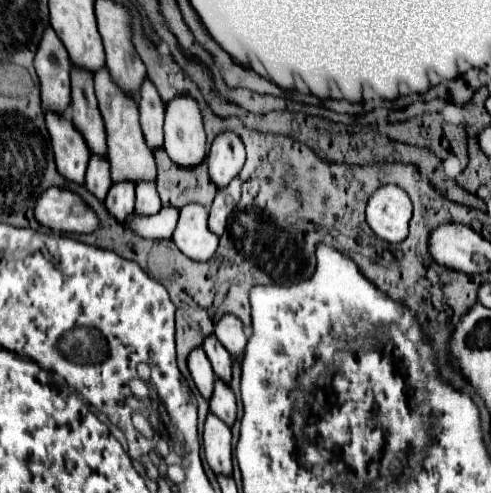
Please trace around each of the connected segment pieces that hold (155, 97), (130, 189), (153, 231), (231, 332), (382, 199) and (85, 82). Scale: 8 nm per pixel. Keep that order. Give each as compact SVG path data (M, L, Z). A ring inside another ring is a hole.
M148 79L142 85L138 109L140 109L140 125L142 125L142 133L148 143L148 149L156 151L164 145L164 139L162 139L164 105L162 105L162 99L160 99L156 87Z
M134 183L112 185L104 203L106 203L108 213L118 223L126 223L126 219L134 213Z
M164 207L156 215L150 215L150 217L132 215L126 225L146 239L170 239L176 227L176 221L178 221L178 209Z
M224 315L214 331L216 339L226 347L232 361L242 361L246 349L246 335L242 329L242 321L234 315Z
M398 185L380 187L366 205L366 221L370 229L388 243L400 243L408 237L408 221L412 217L412 201Z
M78 67L72 69L72 123L92 155L106 153L106 131L94 95L94 77Z

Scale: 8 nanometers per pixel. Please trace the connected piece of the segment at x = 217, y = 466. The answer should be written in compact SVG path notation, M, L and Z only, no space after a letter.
M208 413L206 425L204 425L204 435L202 435L202 445L204 445L204 455L214 471L214 475L232 475L232 449L230 449L232 433L230 427L226 427L216 415Z

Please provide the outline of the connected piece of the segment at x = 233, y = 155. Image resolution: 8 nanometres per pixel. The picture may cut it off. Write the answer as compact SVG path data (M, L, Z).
M222 133L214 139L208 153L208 177L212 183L222 189L234 177L238 177L244 165L244 145L236 139L234 133Z

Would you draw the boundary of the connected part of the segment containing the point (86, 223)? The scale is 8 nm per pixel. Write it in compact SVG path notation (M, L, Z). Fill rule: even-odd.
M50 187L36 201L36 221L52 231L92 233L98 219L92 209L72 191Z

